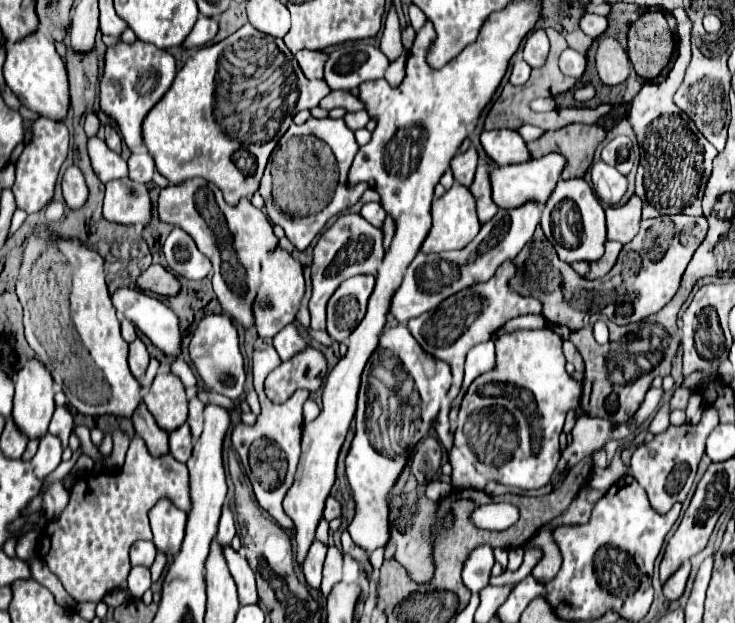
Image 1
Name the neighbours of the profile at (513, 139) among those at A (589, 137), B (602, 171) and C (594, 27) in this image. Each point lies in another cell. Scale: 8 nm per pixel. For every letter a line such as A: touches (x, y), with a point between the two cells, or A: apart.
A: touches (530, 150)
B: apart
C: apart

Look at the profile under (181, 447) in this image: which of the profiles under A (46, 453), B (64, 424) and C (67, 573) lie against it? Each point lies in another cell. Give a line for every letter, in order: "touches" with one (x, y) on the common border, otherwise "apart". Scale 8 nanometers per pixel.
A: apart
B: apart
C: touches (177, 459)

